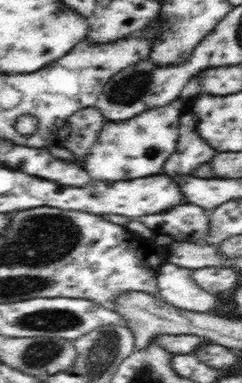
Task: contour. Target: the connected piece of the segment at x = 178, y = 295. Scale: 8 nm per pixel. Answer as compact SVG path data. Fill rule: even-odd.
M168 261L162 262L156 271L159 296L170 305L190 309L190 311L220 311L226 303L196 287L192 280L192 270L178 267Z

